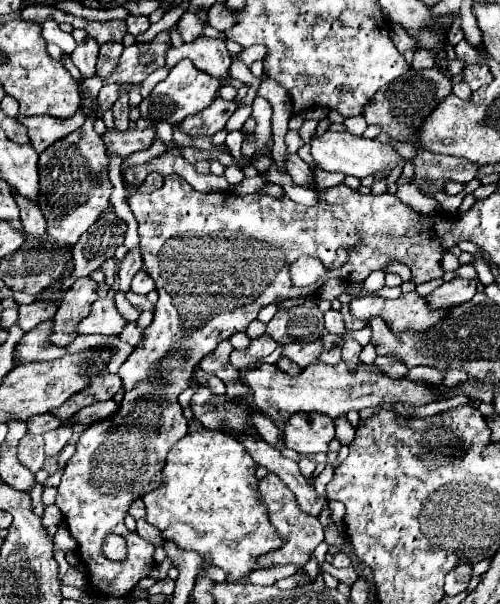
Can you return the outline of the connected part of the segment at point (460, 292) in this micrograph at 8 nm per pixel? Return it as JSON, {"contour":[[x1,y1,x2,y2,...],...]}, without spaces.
{"contour":[[457,277,449,283,443,283,435,291,431,291,427,295,427,303,431,305,431,309,455,307,455,305,471,299,475,295,475,289,477,289,477,281,467,281,467,279]]}

